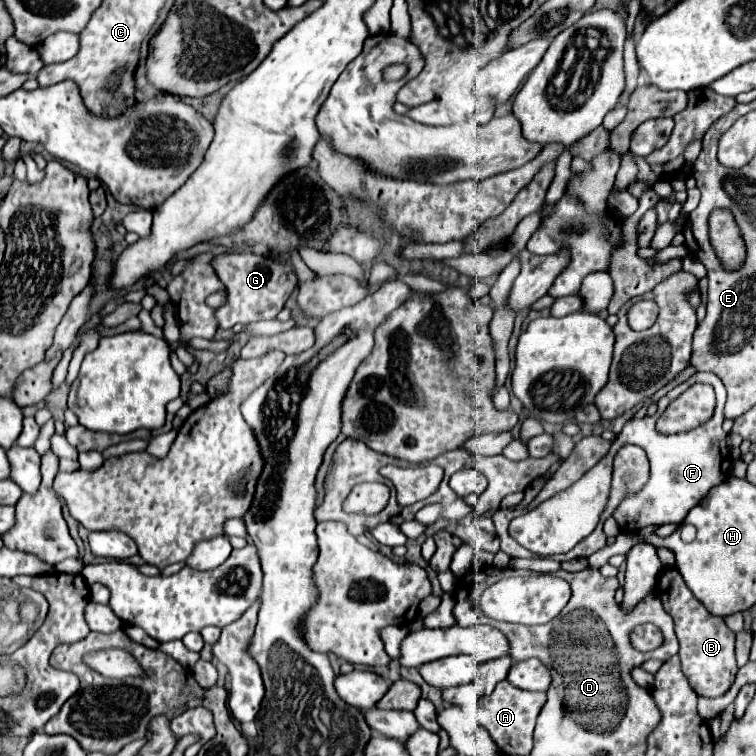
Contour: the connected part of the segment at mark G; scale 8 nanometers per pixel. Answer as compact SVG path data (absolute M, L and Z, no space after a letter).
M226 252L214 256L214 272L228 288L228 302L216 312L222 330L228 330L238 322L246 326L250 322L276 318L298 284L298 278L288 264L274 264L274 260L266 260L266 256L252 252Z

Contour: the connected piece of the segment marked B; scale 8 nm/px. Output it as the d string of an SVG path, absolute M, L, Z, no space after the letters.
M668 568L666 572L660 574L654 586L654 594L662 598L666 612L674 618L676 638L680 642L678 656L682 660L682 672L688 678L692 690L704 698L716 698L726 694L726 690L730 690L738 672L736 658L734 658L734 632L724 624L722 618L712 616L694 598L694 594L686 588L676 568Z

